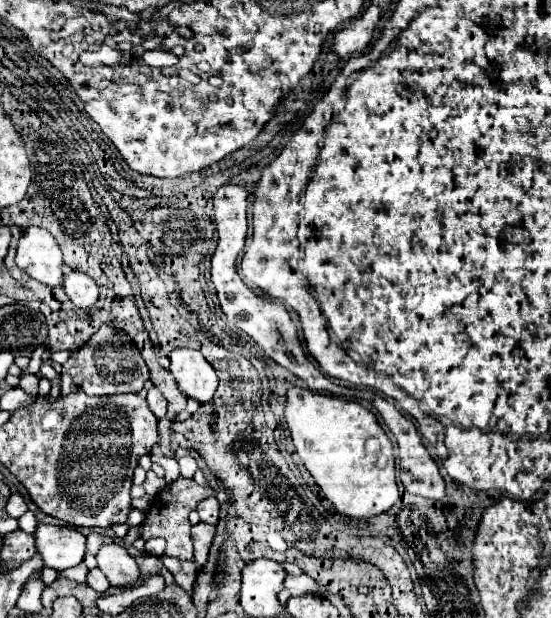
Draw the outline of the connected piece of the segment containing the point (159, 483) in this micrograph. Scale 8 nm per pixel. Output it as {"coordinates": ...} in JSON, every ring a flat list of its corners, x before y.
{"coordinates":[[152,469,146,473,146,481,144,481,144,489,146,489,146,493,150,495,150,497,154,497,162,487,166,485,166,481,162,479,162,477,158,477]]}

